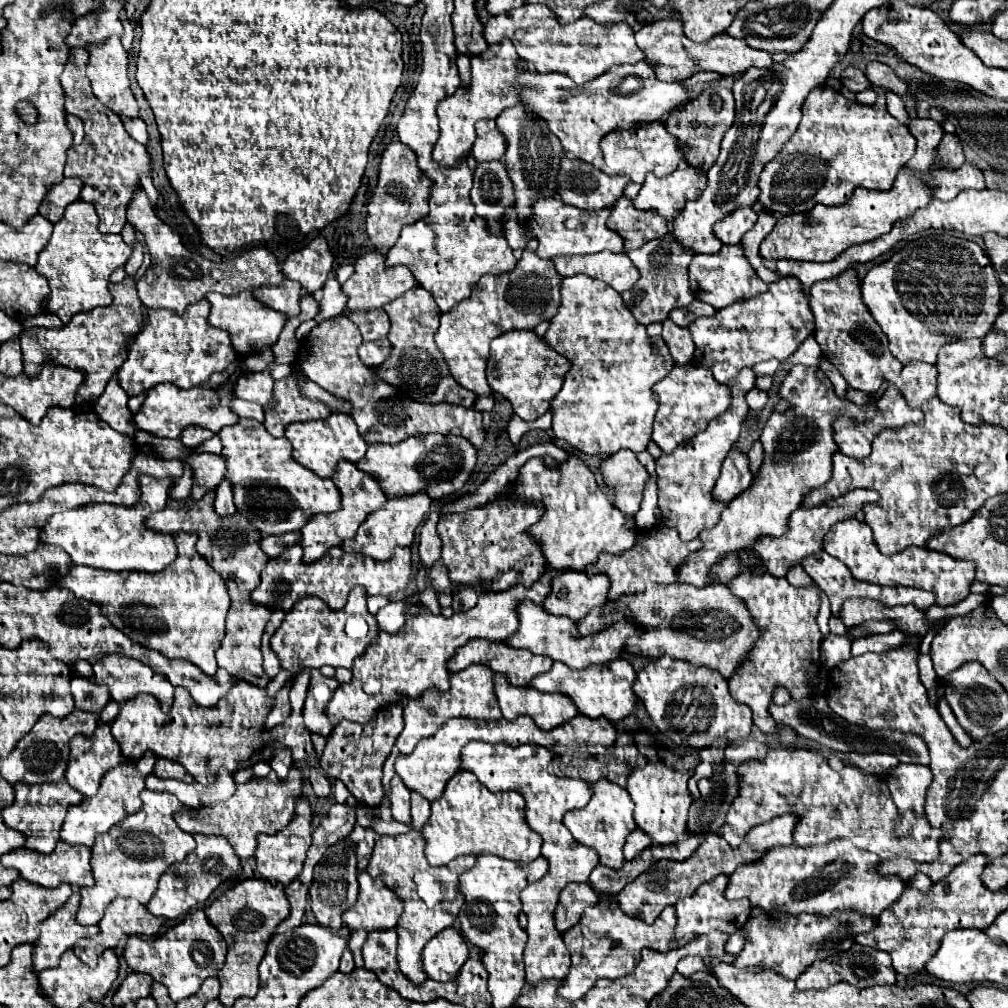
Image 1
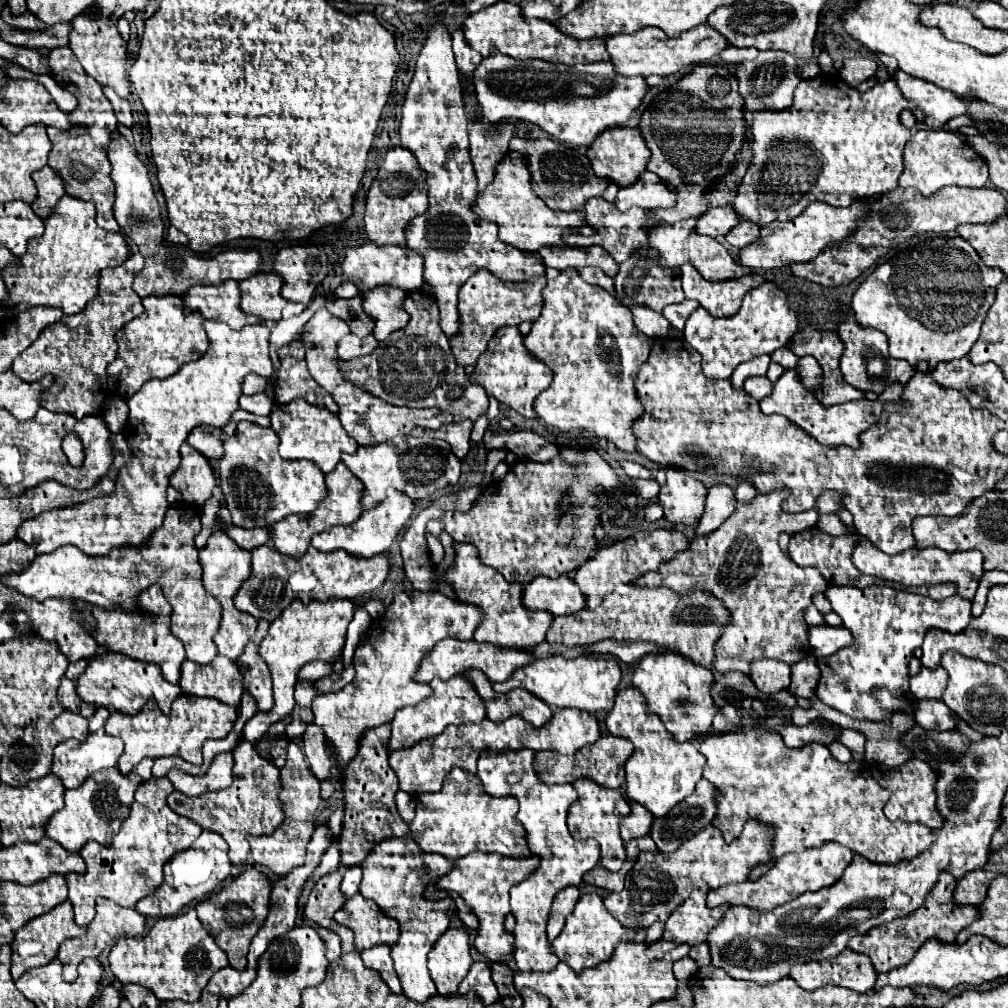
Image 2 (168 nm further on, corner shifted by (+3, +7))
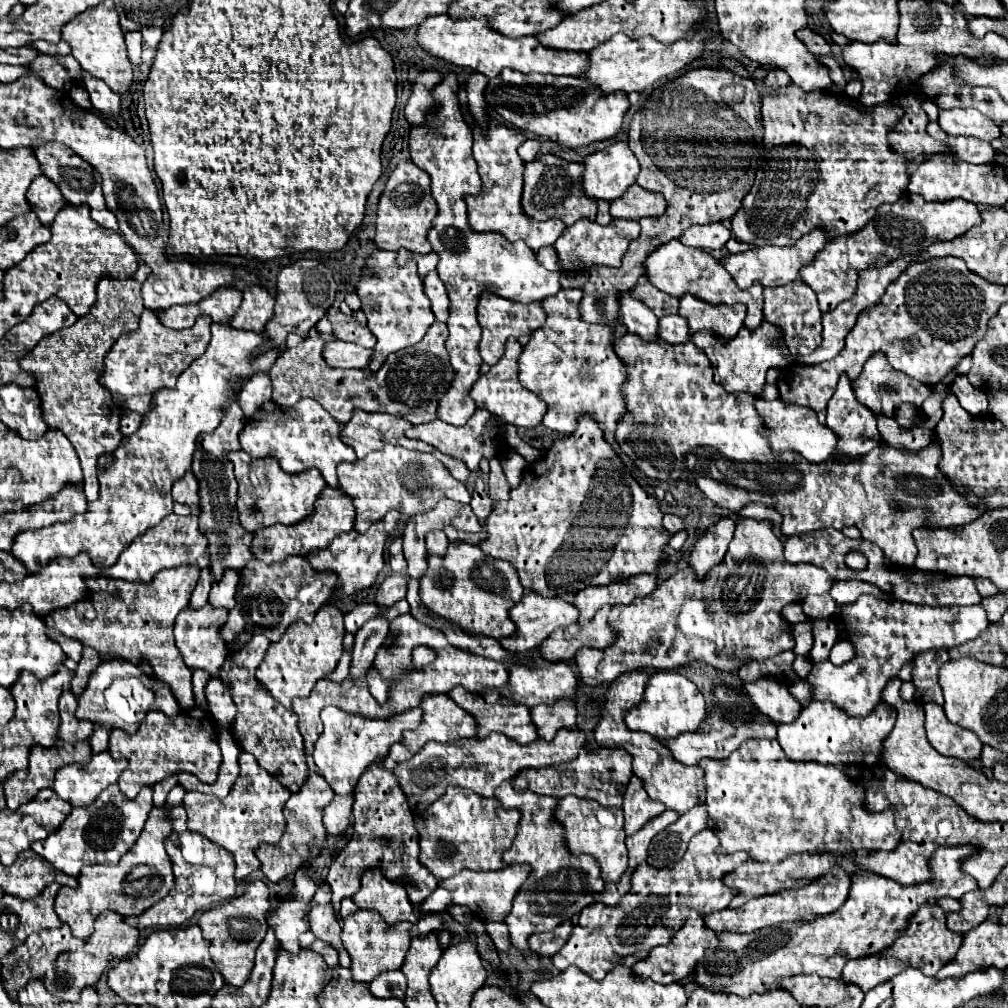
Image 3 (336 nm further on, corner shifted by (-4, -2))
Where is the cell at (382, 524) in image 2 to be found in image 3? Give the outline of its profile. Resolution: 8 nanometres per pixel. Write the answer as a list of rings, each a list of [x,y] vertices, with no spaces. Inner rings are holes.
[[[390,511],[380,523],[374,523],[366,533],[356,533],[356,531],[348,531],[344,535],[338,535],[332,545],[324,547],[324,549],[316,549],[310,551],[306,555],[308,563],[312,565],[314,571],[324,573],[324,571],[332,571],[336,573],[338,581],[336,581],[336,589],[332,593],[332,597],[342,597],[342,595],[352,595],[354,591],[366,589],[370,587],[378,573],[384,567],[384,543],[390,535],[390,527],[396,527],[400,513],[398,511]]]

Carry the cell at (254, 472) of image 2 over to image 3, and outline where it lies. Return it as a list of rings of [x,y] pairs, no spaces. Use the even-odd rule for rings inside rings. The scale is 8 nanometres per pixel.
[[[232,451],[228,459],[234,465],[234,475],[238,481],[238,513],[240,523],[246,531],[254,533],[260,527],[270,527],[276,523],[282,525],[294,525],[306,515],[312,513],[314,501],[318,499],[320,491],[326,487],[320,471],[308,469],[300,475],[288,475],[286,471],[280,471],[280,465],[276,459],[252,459],[246,451]]]

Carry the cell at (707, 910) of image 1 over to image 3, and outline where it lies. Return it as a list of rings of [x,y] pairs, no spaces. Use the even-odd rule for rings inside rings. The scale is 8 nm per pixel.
[[[692,913],[692,915],[684,921],[682,929],[670,939],[668,945],[654,947],[644,959],[640,959],[640,961],[632,967],[632,975],[636,975],[636,977],[642,979],[642,981],[644,981],[644,979],[652,979],[652,981],[662,983],[662,985],[678,983],[678,981],[682,981],[684,977],[688,977],[688,975],[694,971],[698,959],[704,957],[704,951],[706,951],[708,947],[712,947],[712,943],[716,943],[716,933],[712,933],[712,931],[708,931],[708,929],[704,927],[702,915]]]

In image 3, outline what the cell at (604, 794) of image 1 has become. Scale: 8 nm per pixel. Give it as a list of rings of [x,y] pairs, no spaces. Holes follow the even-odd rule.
[[[564,797],[554,807],[554,821],[564,827],[564,841],[572,855],[592,855],[600,865],[600,877],[604,881],[618,881],[628,867],[624,829],[622,829],[622,809],[608,809],[592,803],[588,799]]]

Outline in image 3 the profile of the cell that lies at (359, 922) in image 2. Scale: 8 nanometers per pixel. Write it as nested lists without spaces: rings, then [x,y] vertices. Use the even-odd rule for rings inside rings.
[[[360,909],[352,915],[348,915],[342,921],[342,943],[352,959],[352,965],[350,965],[352,979],[358,983],[372,983],[372,979],[376,979],[380,973],[400,969],[404,963],[406,951],[409,949],[410,939],[431,932],[438,933],[442,951],[450,946],[452,931],[444,925],[444,921],[438,915],[426,914],[417,923],[397,923],[395,925],[384,923],[384,919],[376,911]]]

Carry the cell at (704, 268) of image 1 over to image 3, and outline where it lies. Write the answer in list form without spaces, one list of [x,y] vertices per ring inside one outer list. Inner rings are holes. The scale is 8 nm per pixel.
[[[684,295],[680,299],[678,315],[688,321],[690,335],[698,331],[712,331],[720,339],[720,343],[728,343],[742,327],[746,307],[744,305],[712,307],[710,303],[700,303],[698,299]]]

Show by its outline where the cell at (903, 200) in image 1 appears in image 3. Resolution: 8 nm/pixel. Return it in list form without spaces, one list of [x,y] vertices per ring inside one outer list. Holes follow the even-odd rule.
[[[814,229],[812,233],[804,235],[802,239],[798,239],[794,245],[790,247],[776,247],[776,245],[764,245],[758,249],[748,249],[744,253],[736,253],[736,255],[728,255],[724,259],[720,259],[722,267],[730,273],[730,277],[736,281],[738,289],[748,289],[754,281],[762,283],[762,287],[778,287],[778,285],[786,285],[798,279],[798,271],[804,263],[812,261],[814,255],[826,245],[824,233],[820,229]]]

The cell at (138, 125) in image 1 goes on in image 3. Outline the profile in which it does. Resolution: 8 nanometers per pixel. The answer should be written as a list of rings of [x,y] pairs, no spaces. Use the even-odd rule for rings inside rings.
[[[86,71],[82,75],[82,83],[84,83],[84,89],[88,91],[88,97],[94,109],[102,113],[112,113],[112,115],[120,113],[120,97],[106,83],[102,83],[100,79],[94,79]]]

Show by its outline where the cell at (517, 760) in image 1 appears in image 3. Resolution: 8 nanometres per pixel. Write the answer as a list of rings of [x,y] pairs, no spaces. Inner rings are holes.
[[[512,779],[508,783],[502,783],[496,789],[496,799],[504,807],[518,809],[522,813],[520,819],[520,835],[516,837],[516,843],[502,855],[504,863],[528,863],[530,877],[528,883],[522,885],[524,895],[516,895],[512,901],[512,911],[504,919],[508,925],[510,941],[514,947],[518,947],[526,961],[530,965],[538,965],[538,957],[528,951],[528,937],[540,931],[554,929],[562,925],[564,921],[578,915],[584,907],[592,905],[594,899],[588,899],[594,893],[600,893],[604,889],[604,881],[600,879],[600,867],[596,867],[594,859],[588,859],[588,855],[572,855],[564,847],[564,837],[560,831],[560,825],[552,819],[552,807],[556,807],[556,799],[546,799],[542,795],[532,793],[516,793],[512,791]]]

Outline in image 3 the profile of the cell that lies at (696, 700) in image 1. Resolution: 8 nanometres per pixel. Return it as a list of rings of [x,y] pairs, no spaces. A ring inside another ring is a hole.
[[[658,671],[650,677],[642,701],[624,713],[624,723],[630,731],[656,735],[658,739],[674,739],[680,733],[696,731],[704,715],[706,715],[704,697],[690,679],[674,671]]]

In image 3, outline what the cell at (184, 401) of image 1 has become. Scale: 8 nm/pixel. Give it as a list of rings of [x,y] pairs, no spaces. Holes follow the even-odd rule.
[[[212,323],[212,339],[206,347],[206,351],[190,363],[190,367],[180,375],[178,383],[174,389],[164,389],[156,393],[154,399],[154,409],[148,411],[144,415],[144,423],[142,427],[124,437],[124,441],[120,443],[120,447],[112,453],[114,461],[110,465],[106,465],[104,469],[98,471],[98,481],[100,481],[100,497],[96,501],[88,501],[88,509],[82,515],[74,515],[70,521],[66,523],[54,523],[50,527],[44,529],[36,529],[36,531],[22,531],[14,537],[10,555],[20,561],[28,573],[36,573],[40,571],[40,567],[44,567],[44,563],[48,563],[50,557],[76,557],[78,553],[88,553],[92,565],[96,567],[112,567],[120,553],[138,537],[142,535],[146,529],[154,527],[156,523],[162,521],[162,517],[172,513],[172,495],[170,489],[174,485],[174,481],[182,479],[184,473],[190,469],[192,465],[192,457],[194,457],[194,449],[196,449],[196,437],[200,435],[200,431],[214,431],[220,425],[222,419],[222,405],[228,401],[230,397],[230,387],[228,381],[238,377],[238,375],[252,375],[256,371],[268,371],[268,367],[272,367],[272,363],[278,357],[278,351],[268,351],[264,355],[252,357],[252,351],[264,343],[264,337],[260,333],[254,331],[240,331],[228,325],[220,325],[220,323]]]

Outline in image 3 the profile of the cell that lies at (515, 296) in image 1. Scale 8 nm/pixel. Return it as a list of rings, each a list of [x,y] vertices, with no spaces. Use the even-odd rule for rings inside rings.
[[[484,293],[480,295],[480,303],[478,303],[478,323],[482,327],[480,355],[484,363],[494,365],[500,359],[500,355],[504,355],[504,343],[508,337],[518,339],[520,335],[532,335],[540,325],[544,325],[544,309],[540,303],[522,305],[522,303],[514,303],[504,297],[492,295],[492,293]]]

